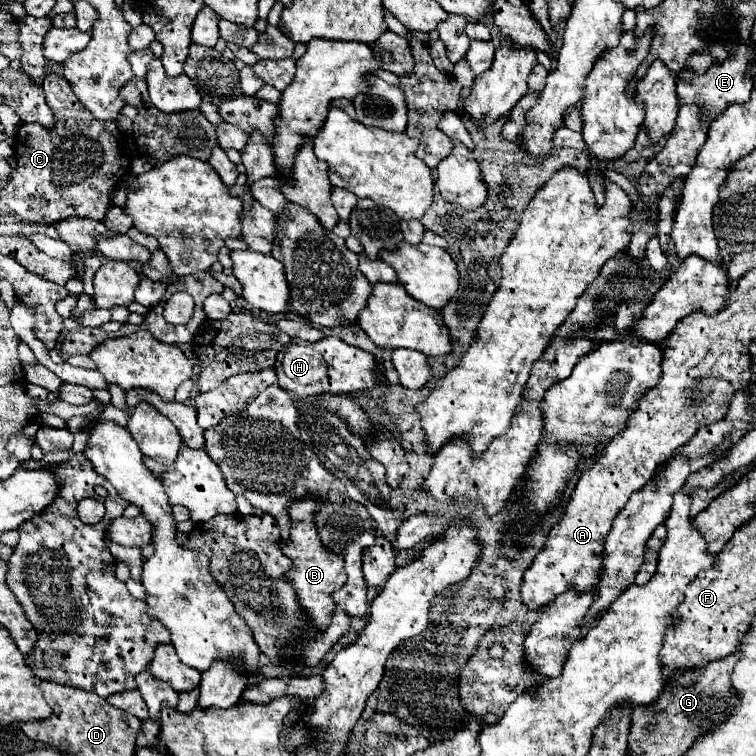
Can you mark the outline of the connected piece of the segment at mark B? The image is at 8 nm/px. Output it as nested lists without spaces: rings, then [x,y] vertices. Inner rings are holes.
[[[303,498],[291,506],[289,510],[291,522],[293,522],[291,540],[285,546],[281,546],[281,550],[293,560],[293,574],[289,574],[289,580],[295,586],[295,592],[299,594],[301,606],[305,606],[309,618],[313,618],[313,624],[317,626],[317,630],[323,630],[329,626],[333,610],[335,610],[331,592],[343,586],[347,576],[343,570],[341,556],[325,550],[319,536],[315,534],[315,522],[311,522],[311,514],[315,514],[317,504],[319,502],[315,502],[315,498]]]

